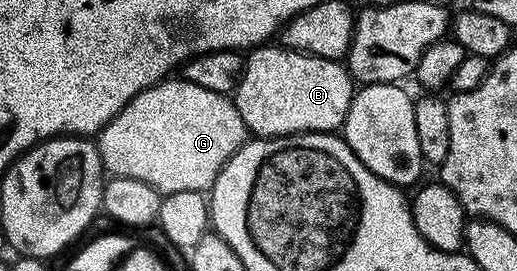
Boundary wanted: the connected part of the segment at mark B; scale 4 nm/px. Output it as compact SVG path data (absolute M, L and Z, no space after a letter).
M260 45L246 56L243 76L239 78L233 92L233 102L241 121L255 137L278 137L280 135L302 135L308 131L335 133L347 120L347 110L357 90L351 72L342 62L322 59L306 51L292 51L282 45Z

